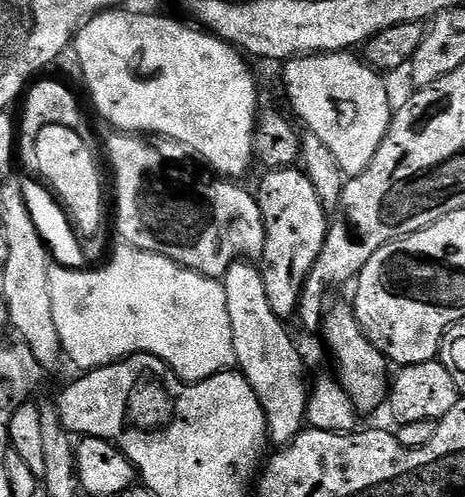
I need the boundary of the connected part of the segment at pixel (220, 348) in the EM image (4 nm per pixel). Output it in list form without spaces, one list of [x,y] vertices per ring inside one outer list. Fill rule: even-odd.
[[[123,243],[120,249],[111,257],[111,262],[104,269],[95,269],[87,273],[83,269],[65,269],[52,267],[49,271],[49,295],[53,295],[53,320],[57,322],[57,335],[61,335],[61,343],[66,360],[72,361],[79,371],[100,369],[103,365],[112,365],[115,361],[122,361],[124,357],[131,357],[134,353],[148,353],[163,360],[176,377],[182,381],[194,383],[204,381],[206,377],[212,377],[218,373],[226,373],[235,365],[235,352],[233,351],[233,327],[229,327],[229,307],[225,303],[225,291],[222,280],[206,277],[195,273],[191,269],[181,267],[175,261],[171,261],[160,253],[150,253],[144,249],[134,249],[133,246]]]

